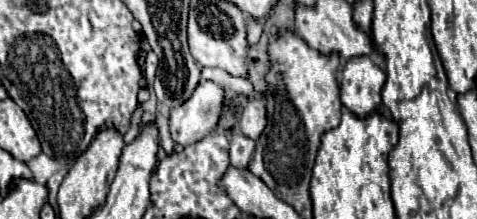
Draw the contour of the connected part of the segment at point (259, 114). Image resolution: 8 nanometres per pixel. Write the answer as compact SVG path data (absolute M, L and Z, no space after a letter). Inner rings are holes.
M262 99L246 101L246 105L240 109L240 115L238 115L238 127L246 137L254 141L260 137L260 133L266 127L266 107Z

